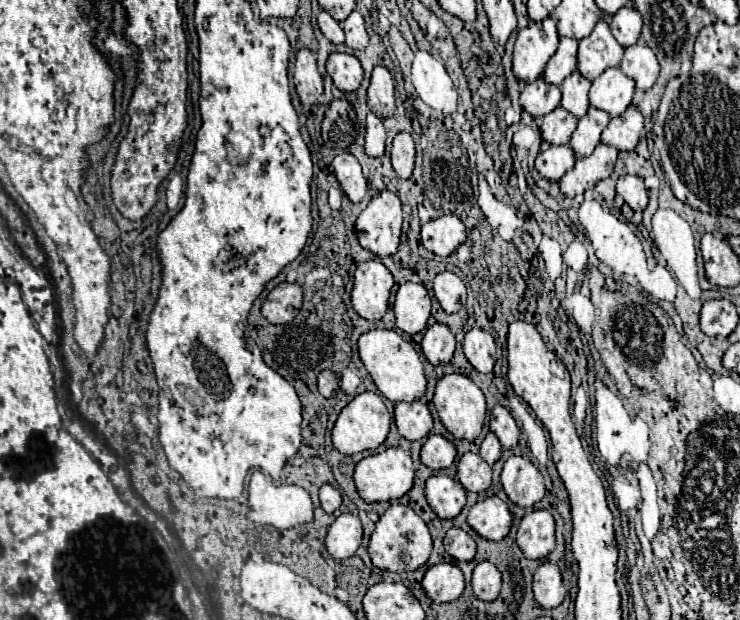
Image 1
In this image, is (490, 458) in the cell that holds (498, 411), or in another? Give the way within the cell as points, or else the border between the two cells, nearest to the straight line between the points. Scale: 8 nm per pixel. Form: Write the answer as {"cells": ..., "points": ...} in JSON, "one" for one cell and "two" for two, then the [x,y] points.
{"cells":"two","points":[[491,431],[493,432],[493,434],[495,434],[495,436],[497,436],[503,449]]}

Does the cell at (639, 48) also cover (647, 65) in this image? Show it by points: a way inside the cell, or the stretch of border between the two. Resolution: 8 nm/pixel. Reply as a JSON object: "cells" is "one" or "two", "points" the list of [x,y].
{"cells":"one","points":[[645,57]]}

